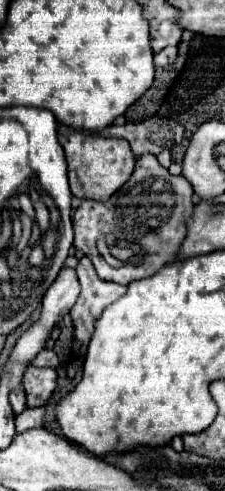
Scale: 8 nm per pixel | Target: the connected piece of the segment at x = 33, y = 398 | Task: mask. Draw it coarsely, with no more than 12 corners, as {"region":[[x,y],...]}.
{"region":[[29,366],[23,388],[29,408],[43,406],[57,388],[55,368]]}

